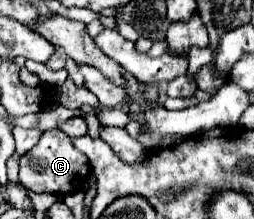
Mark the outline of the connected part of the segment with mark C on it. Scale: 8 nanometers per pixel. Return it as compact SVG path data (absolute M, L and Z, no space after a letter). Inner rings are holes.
M61 130L43 132L41 140L19 158L19 180L25 188L33 192L51 192L55 196L65 196L69 192L77 192L87 184L91 174L91 164L85 154L73 148L71 138Z

